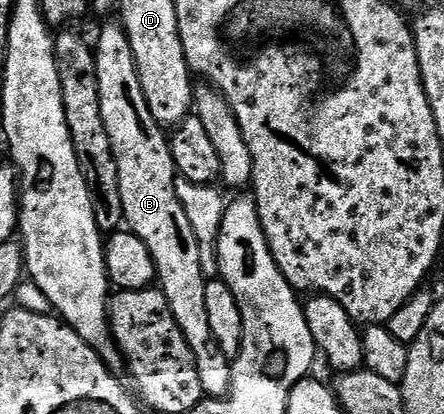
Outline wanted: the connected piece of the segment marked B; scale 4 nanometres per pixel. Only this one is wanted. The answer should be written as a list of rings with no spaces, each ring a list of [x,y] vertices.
[[[119,22],[108,24],[94,40],[96,69],[98,70],[98,98],[101,100],[102,121],[105,122],[106,133],[109,134],[110,146],[118,166],[118,184],[121,186],[123,223],[150,250],[150,258],[156,267],[156,280],[163,292],[166,302],[170,302],[170,314],[174,314],[174,322],[178,322],[178,330],[186,338],[190,350],[194,354],[194,362],[198,366],[198,379],[202,382],[205,397],[219,398],[228,395],[228,387],[232,385],[232,361],[222,354],[218,342],[214,342],[214,334],[210,331],[210,318],[206,315],[206,281],[202,274],[202,250],[198,250],[198,238],[194,238],[194,226],[190,226],[190,218],[186,218],[186,210],[182,210],[182,202],[178,202],[176,189],[176,167],[170,154],[169,137],[165,129],[150,114],[150,106],[146,106],[146,94],[142,94],[142,82],[138,78],[138,70],[134,62],[134,54],[130,50],[128,36],[124,26]]]

